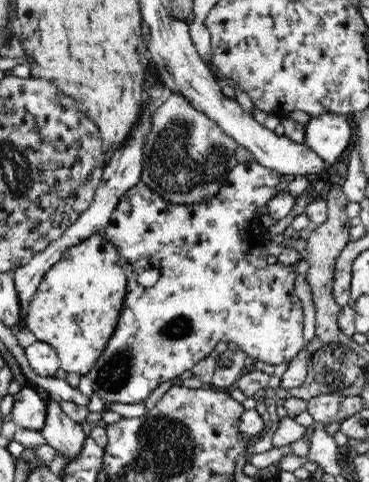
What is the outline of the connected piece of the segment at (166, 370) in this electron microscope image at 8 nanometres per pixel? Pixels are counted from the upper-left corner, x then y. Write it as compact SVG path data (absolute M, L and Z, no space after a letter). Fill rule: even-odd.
M252 157L237 163L215 196L199 204L172 204L143 181L119 198L103 236L117 249L118 264L127 278L127 292L113 336L88 372L99 398L123 404L144 402L159 384L191 371L198 362L209 357L220 342L232 342L250 358L274 365L289 362L307 346L303 335L303 307L295 294L296 266L279 263L269 266L267 256L261 253L268 242L259 208L276 196L280 176ZM140 258L159 260L161 276L153 286L142 286L137 281L133 265Z

